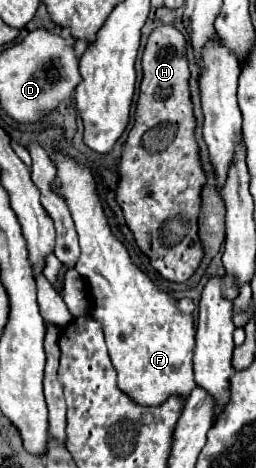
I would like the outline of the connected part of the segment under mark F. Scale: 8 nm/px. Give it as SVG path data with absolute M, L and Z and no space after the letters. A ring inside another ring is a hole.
M63 151L53 153L53 165L57 169L53 189L65 199L79 233L81 255L75 271L81 275L85 293L93 303L91 317L103 327L109 357L117 371L117 387L143 407L163 405L173 395L187 399L189 391L195 389L191 363L195 347L193 315L179 311L177 299L159 291L153 281L133 265L127 247L111 233L97 195L93 171Z

